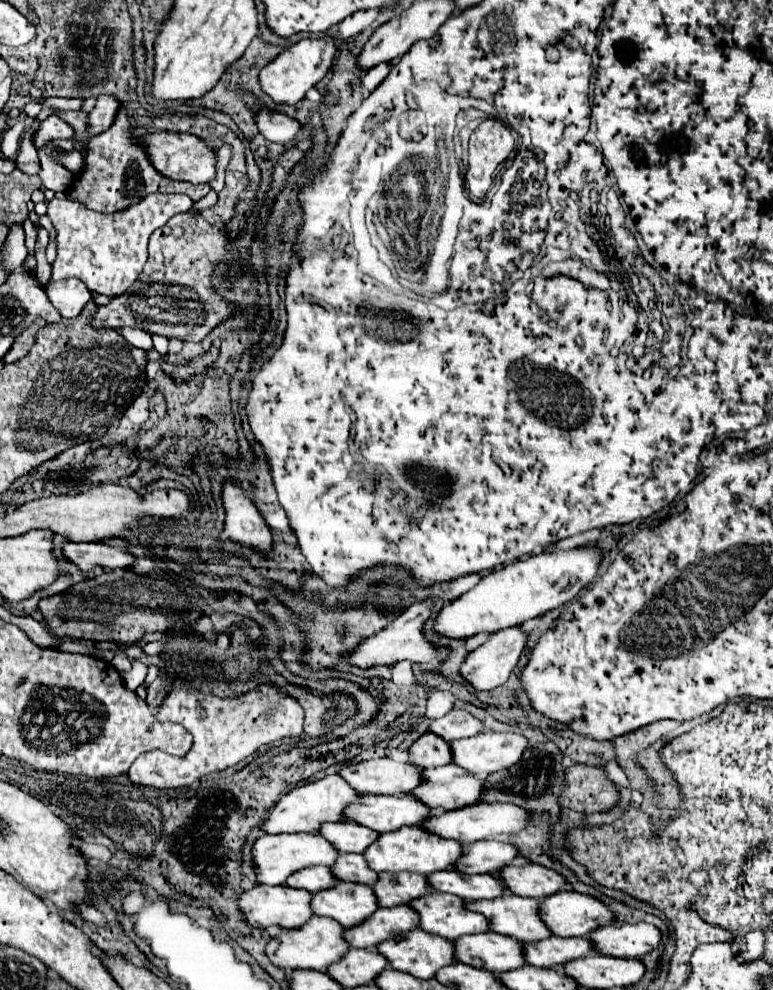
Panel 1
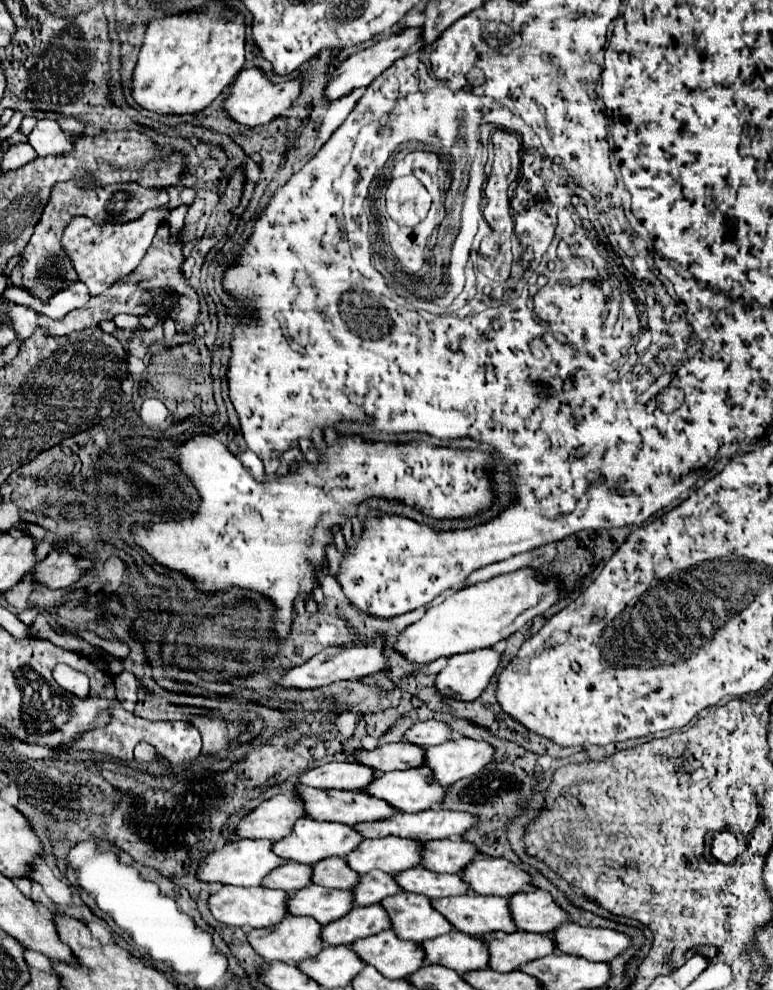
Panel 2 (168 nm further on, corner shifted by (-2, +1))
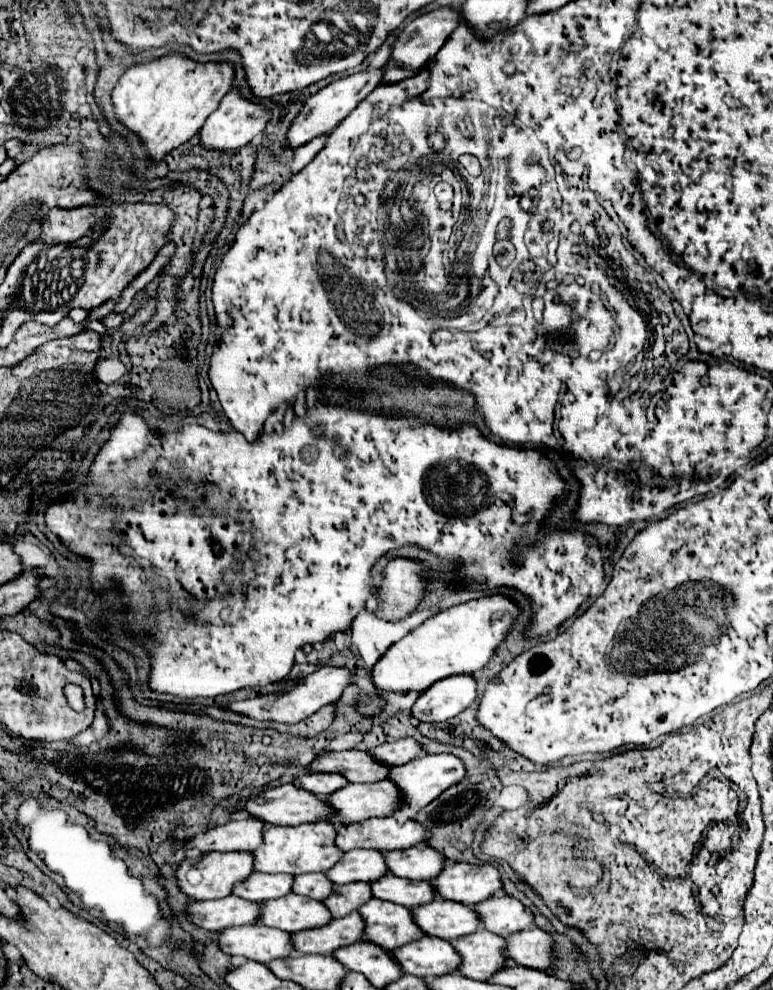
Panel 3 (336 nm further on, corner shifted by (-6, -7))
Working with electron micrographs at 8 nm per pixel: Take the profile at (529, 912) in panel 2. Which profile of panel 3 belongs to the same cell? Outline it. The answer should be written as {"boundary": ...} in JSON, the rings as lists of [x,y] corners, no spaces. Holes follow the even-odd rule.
{"boundary":[[[510,895],[490,897],[474,909],[480,913],[484,927],[500,937],[508,937],[512,933],[520,933],[524,929],[534,927],[532,911]]]}

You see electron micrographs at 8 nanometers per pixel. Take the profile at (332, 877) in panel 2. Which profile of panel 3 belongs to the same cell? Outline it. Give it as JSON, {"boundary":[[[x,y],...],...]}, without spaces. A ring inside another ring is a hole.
{"boundary":[[[304,873],[300,877],[294,877],[294,893],[308,895],[312,899],[324,901],[334,893],[334,883],[328,879],[326,873]]]}

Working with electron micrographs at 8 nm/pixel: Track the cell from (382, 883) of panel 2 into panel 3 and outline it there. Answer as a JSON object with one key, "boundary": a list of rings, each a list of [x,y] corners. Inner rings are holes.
{"boundary":[[[348,883],[348,885],[338,885],[336,893],[332,897],[328,897],[328,901],[324,901],[328,905],[328,909],[332,911],[332,915],[338,917],[346,917],[348,913],[360,909],[366,901],[370,901],[372,895],[372,883]]]}

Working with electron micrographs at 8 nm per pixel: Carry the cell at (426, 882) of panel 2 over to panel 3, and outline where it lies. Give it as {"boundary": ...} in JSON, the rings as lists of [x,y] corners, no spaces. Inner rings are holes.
{"boundary":[[[384,875],[380,881],[372,883],[372,895],[384,901],[400,903],[410,909],[426,905],[428,901],[438,899],[438,893],[430,881],[400,879],[396,875]]]}

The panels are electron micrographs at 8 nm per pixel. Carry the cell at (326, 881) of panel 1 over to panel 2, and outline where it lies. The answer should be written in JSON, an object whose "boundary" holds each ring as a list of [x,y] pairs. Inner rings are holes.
{"boundary":[[[286,863],[280,869],[272,869],[268,877],[264,877],[262,885],[270,889],[282,889],[286,893],[294,893],[312,883],[312,867],[300,863]]]}

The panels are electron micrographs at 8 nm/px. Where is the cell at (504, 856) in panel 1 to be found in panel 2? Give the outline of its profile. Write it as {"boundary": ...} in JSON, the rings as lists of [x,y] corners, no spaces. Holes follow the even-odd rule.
{"boundary":[[[462,839],[424,841],[422,847],[424,847],[424,851],[422,851],[420,867],[428,869],[428,871],[434,871],[434,873],[460,873],[476,855],[480,855],[472,843],[466,843],[466,841],[462,841]]]}

